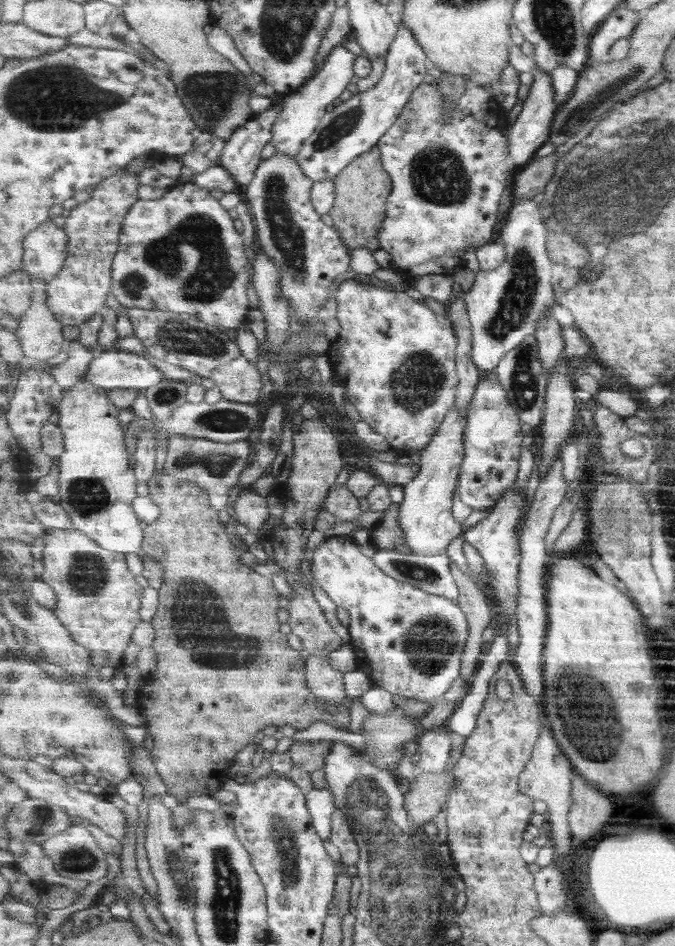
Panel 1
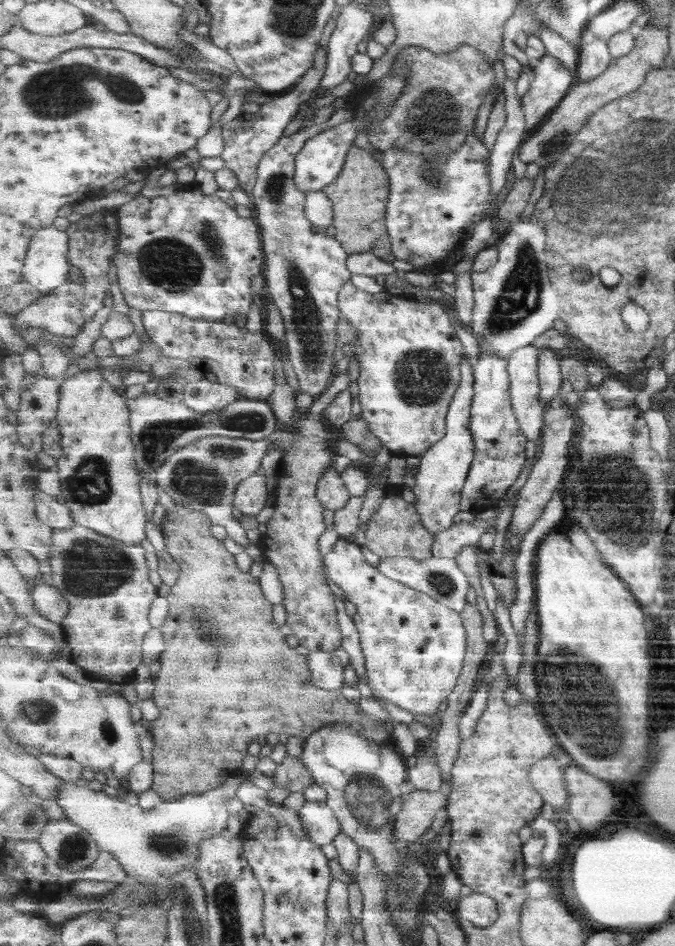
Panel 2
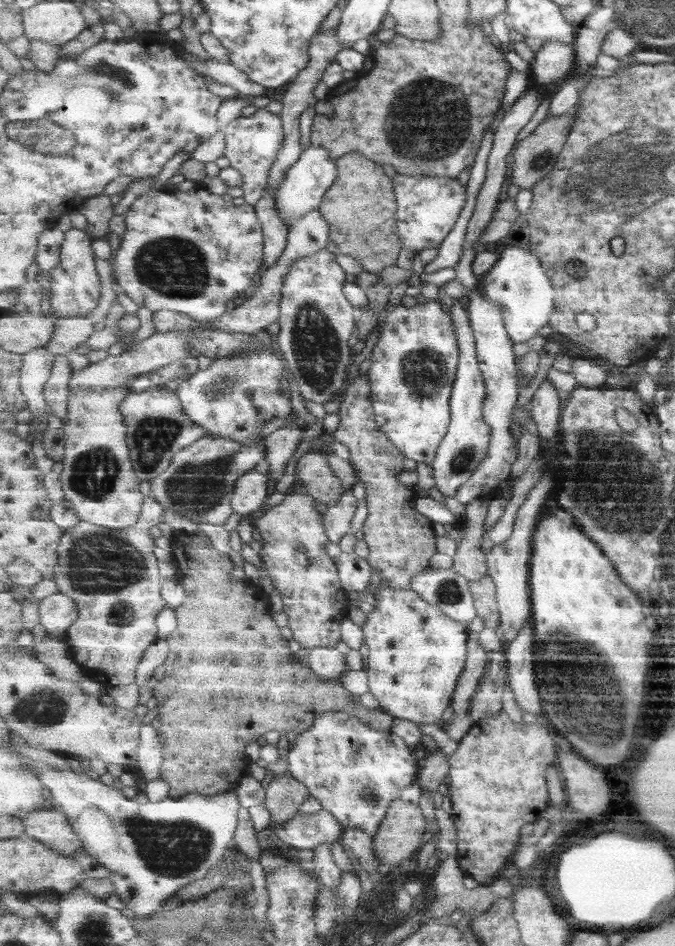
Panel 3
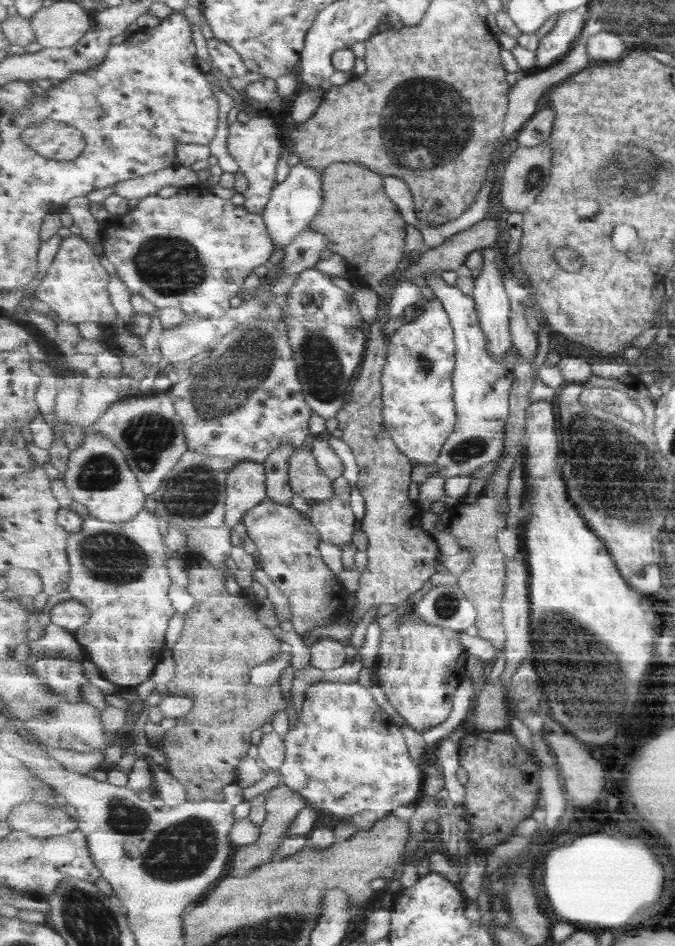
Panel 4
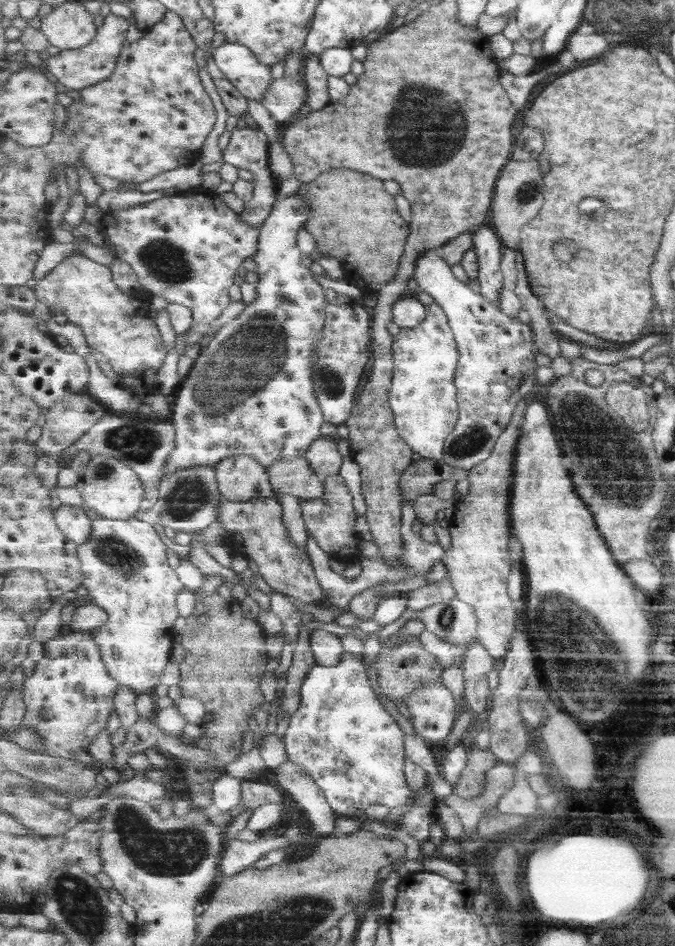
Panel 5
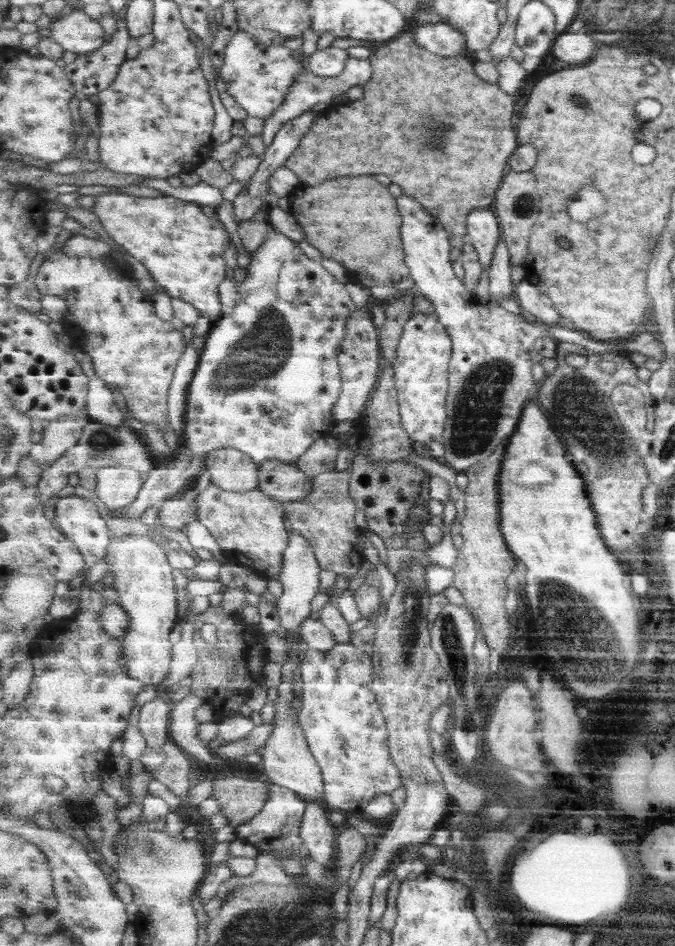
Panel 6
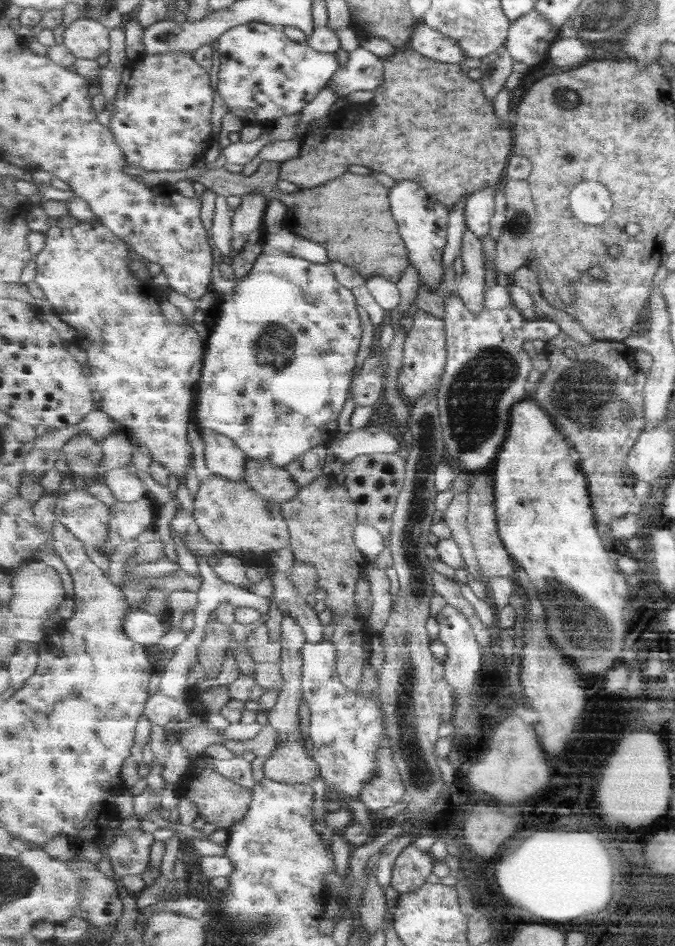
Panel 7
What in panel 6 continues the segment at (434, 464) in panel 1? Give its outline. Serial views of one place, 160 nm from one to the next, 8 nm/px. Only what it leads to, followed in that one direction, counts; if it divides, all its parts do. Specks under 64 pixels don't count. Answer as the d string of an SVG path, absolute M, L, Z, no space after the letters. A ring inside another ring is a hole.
M403 193L403 196L399 196L397 198L399 200L399 212L402 214L402 241L404 244L404 248L406 251L406 263L410 267L410 276L415 283L415 290L418 294L427 297L436 308L436 313L439 315L439 320L442 321L444 325L446 325L447 332L450 333L450 337L454 341L454 355L450 360L450 390L447 393L447 412L449 419L446 422L446 431L444 434L444 443L446 444L446 456L442 460L447 465L452 466L456 471L463 473L468 468L474 467L476 464L479 464L481 461L489 458L489 456L493 455L495 449L498 448L500 444L504 442L508 442L508 440L514 435L515 430L518 428L519 419L522 418L521 410L524 410L523 404L529 400L529 394L538 394L537 392L537 384L535 384L534 379L534 366L533 360L531 360L531 354L529 354L529 350L533 350L533 346L536 346L536 343L542 337L547 338L556 338L559 341L575 343L581 346L584 346L591 354L603 354L603 352L613 352L614 354L625 355L628 356L629 353L627 351L621 351L619 347L615 347L613 342L610 344L607 341L601 341L599 339L593 339L585 332L581 330L569 329L559 325L550 325L543 322L527 322L522 315L515 314L513 312L509 312L506 308L503 308L497 301L483 300L481 298L477 298L477 294L475 294L471 289L467 289L467 286L464 282L459 280L457 276L455 276L455 270L453 270L452 264L452 248L451 244L449 244L450 232L447 232L447 229L443 227L443 224L439 224L439 220L435 220L435 216L431 216L429 212L421 204L418 200L415 200L412 196Z

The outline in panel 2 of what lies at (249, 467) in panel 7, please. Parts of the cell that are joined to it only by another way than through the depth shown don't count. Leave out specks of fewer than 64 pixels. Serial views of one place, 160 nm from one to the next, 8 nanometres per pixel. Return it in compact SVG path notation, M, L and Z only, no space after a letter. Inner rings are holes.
M334 466L329 467L318 482L318 499L322 501L322 505L326 509L336 511L340 508L345 508L349 499L352 497L342 473Z

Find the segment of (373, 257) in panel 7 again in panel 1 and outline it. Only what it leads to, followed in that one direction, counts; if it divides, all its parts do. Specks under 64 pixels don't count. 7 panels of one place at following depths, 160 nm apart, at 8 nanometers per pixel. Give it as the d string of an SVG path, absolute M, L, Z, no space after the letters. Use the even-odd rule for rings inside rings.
M378 146L347 165L334 180L337 186L336 203L330 217L341 238L351 251L356 248L368 248L373 252L381 249L379 235L386 220L388 199L394 191L394 182L384 168Z

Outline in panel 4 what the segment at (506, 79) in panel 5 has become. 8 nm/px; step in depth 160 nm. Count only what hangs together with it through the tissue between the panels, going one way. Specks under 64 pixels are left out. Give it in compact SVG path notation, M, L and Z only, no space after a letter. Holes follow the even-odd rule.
M589 14L586 17L585 24L583 24L583 32L581 32L580 40L569 51L569 54L559 63L553 67L546 68L538 73L532 75L525 74L519 76L517 82L510 89L508 94L509 108L505 117L505 139L511 141L512 138L516 138L518 132L526 125L526 122L532 118L532 116L539 110L539 102L543 100L543 94L547 90L551 90L553 86L560 85L564 80L567 80L571 75L582 71L587 66L591 66L594 62L587 52L586 40L603 30L604 23L598 18Z

